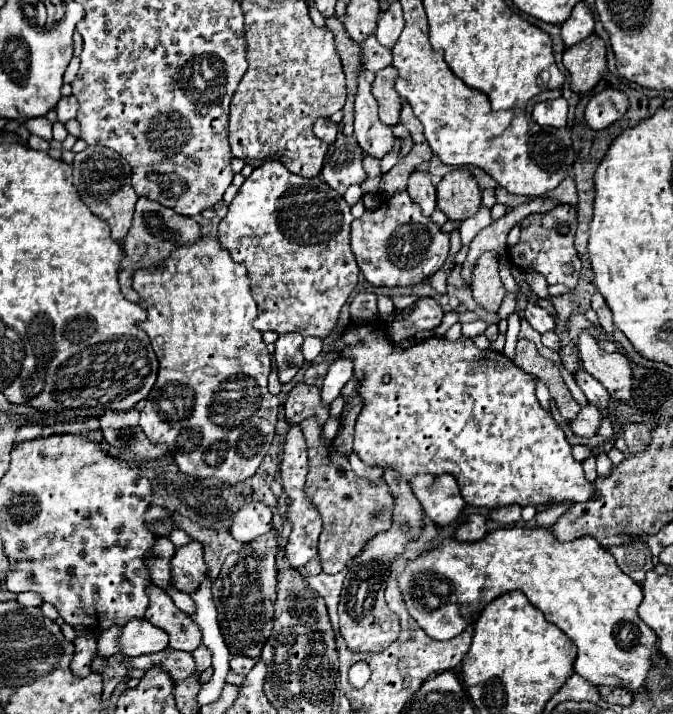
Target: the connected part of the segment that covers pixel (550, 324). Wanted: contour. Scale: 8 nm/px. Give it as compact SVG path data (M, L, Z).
M527 306L527 310L525 310L525 318L527 318L527 322L537 330L537 332L541 332L541 334L545 334L545 332L549 332L549 330L555 330L555 320L553 320L553 316L545 310L545 308L541 308L541 306Z

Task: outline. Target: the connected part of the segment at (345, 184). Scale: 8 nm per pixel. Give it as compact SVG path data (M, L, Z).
M339 136L329 146L321 176L341 196L351 184L363 184L367 180L367 172L363 170L363 150L353 136Z

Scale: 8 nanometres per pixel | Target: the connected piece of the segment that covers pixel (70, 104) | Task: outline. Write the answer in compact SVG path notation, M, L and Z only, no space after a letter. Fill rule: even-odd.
M65 96L59 104L57 104L57 108L55 108L55 112L57 112L57 116L59 116L59 122L67 122L67 120L71 120L71 118L75 118L75 114L77 114L77 98L75 96Z

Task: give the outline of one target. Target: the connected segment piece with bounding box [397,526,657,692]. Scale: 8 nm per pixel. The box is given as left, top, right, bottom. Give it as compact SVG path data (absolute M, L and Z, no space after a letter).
M497 528L491 530L477 544L465 544L459 540L443 540L435 548L423 552L419 558L409 560L399 574L397 584L405 600L407 612L417 624L435 640L451 640L461 634L471 622L459 614L461 606L471 606L475 616L497 596L513 590L521 590L535 608L545 614L545 620L559 626L577 646L575 672L595 686L623 686L629 692L637 692L649 674L651 652L655 650L655 632L641 622L637 608L643 602L643 592L613 560L613 556L597 544L595 538L585 536L571 542L559 542L547 528Z

